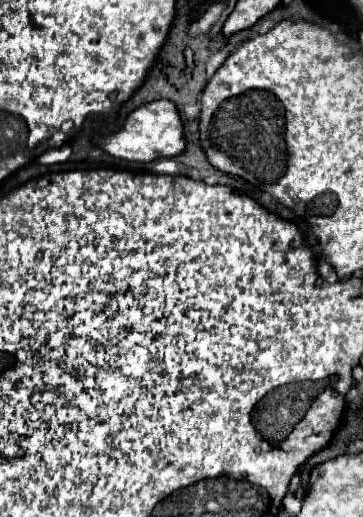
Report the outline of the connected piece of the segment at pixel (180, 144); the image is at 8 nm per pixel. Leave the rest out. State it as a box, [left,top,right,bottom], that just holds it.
[96,99,186,163]

